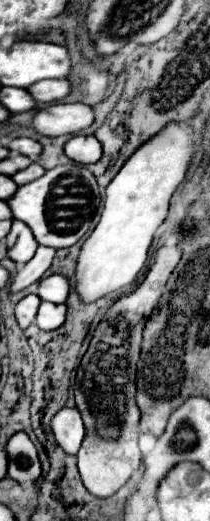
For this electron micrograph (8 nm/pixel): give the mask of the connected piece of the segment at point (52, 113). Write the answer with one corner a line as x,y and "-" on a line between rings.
53,104
43,108
33,118
33,128
39,134
79,134
93,124
95,114
91,106
85,104

